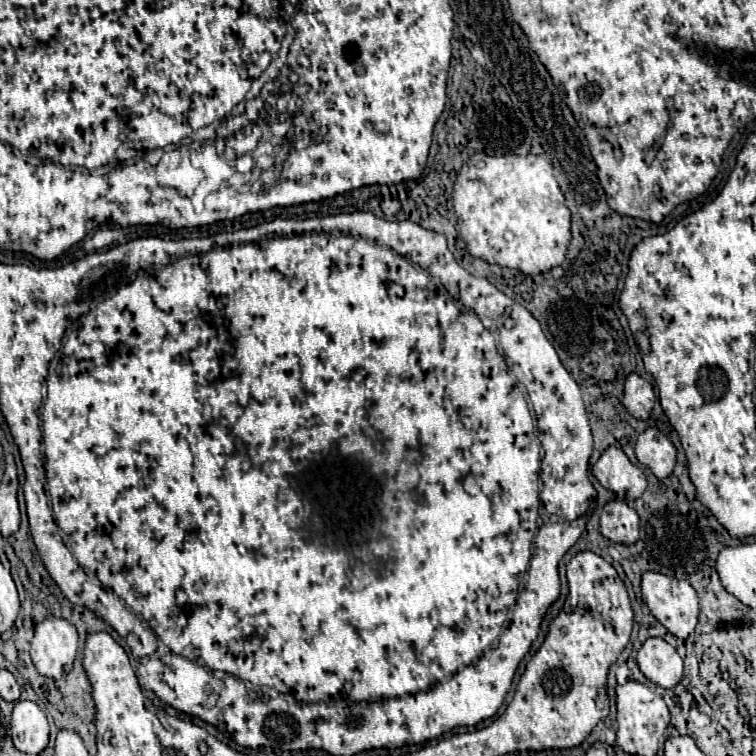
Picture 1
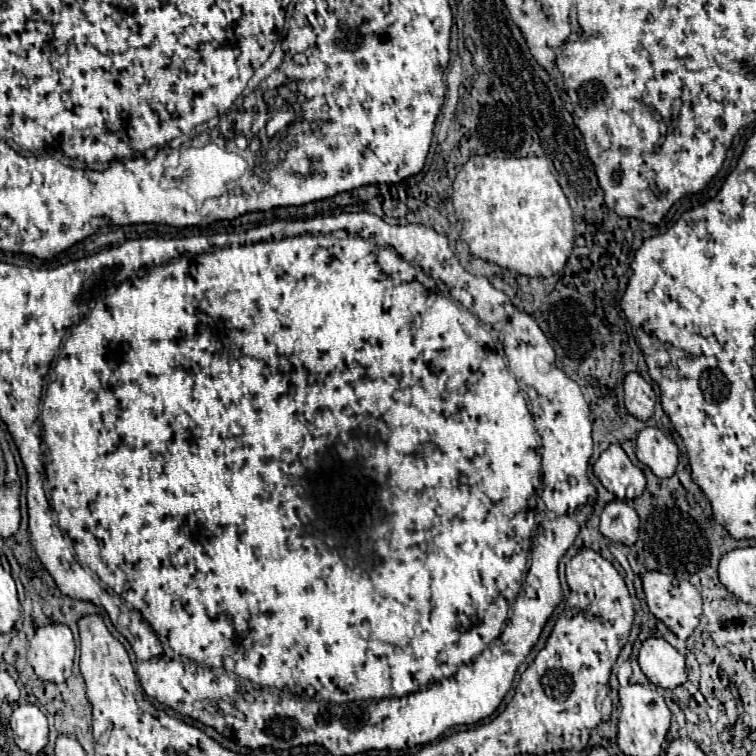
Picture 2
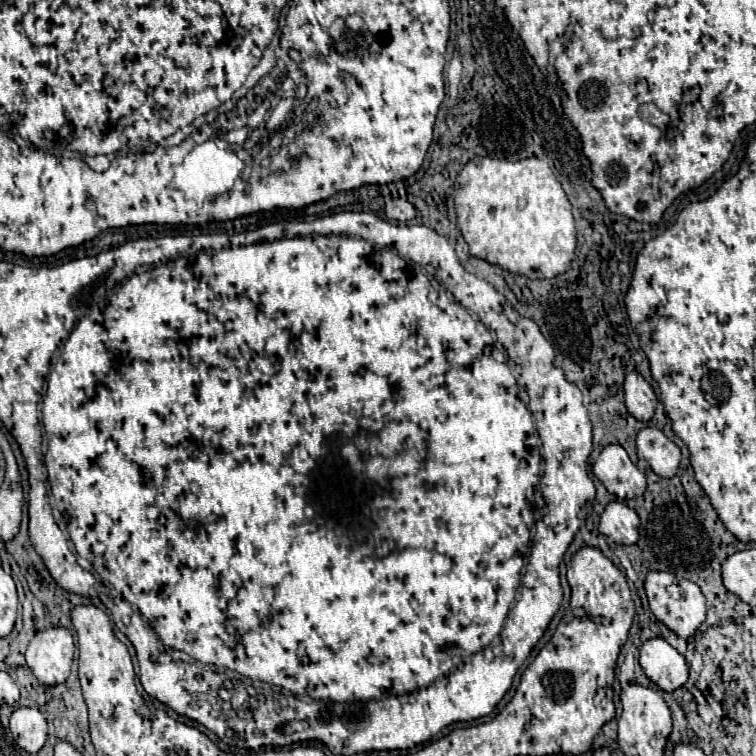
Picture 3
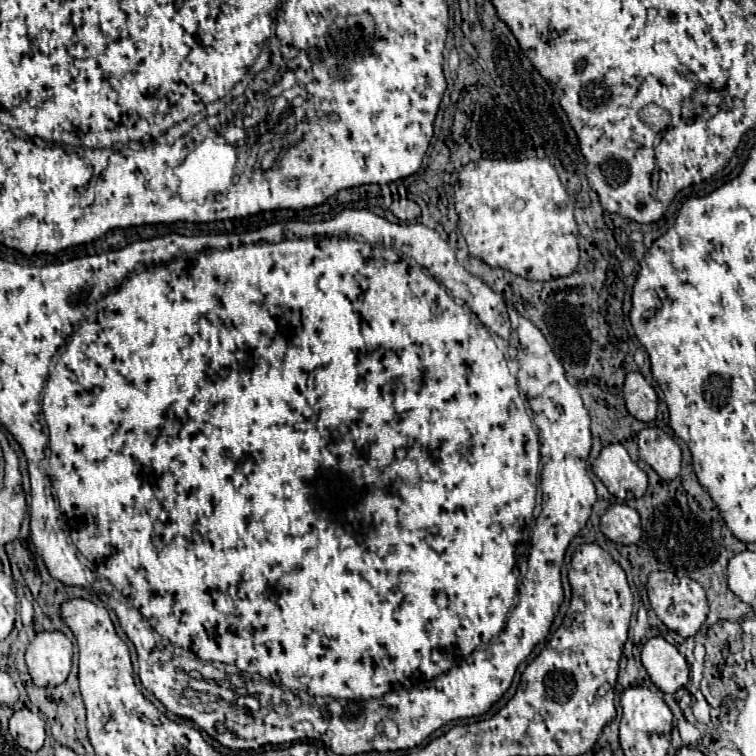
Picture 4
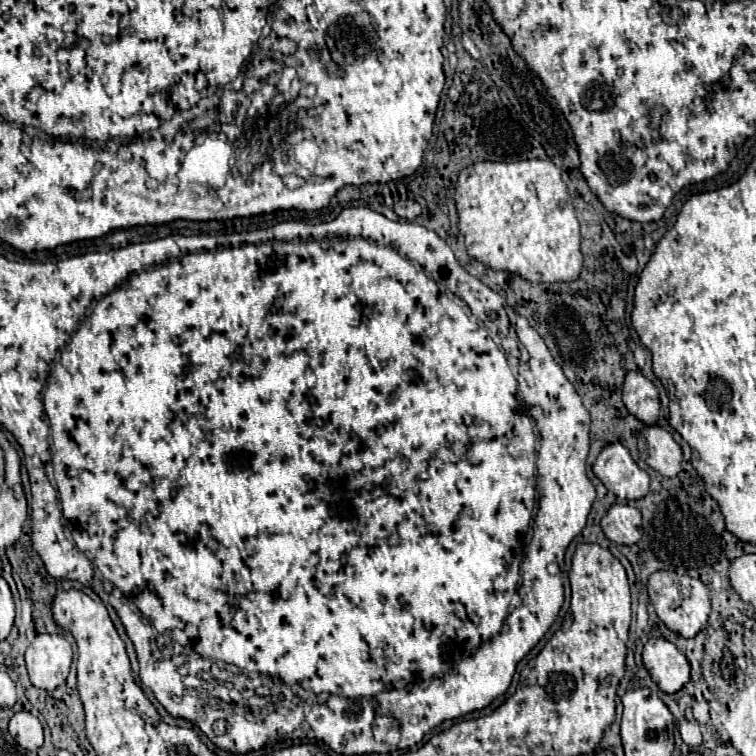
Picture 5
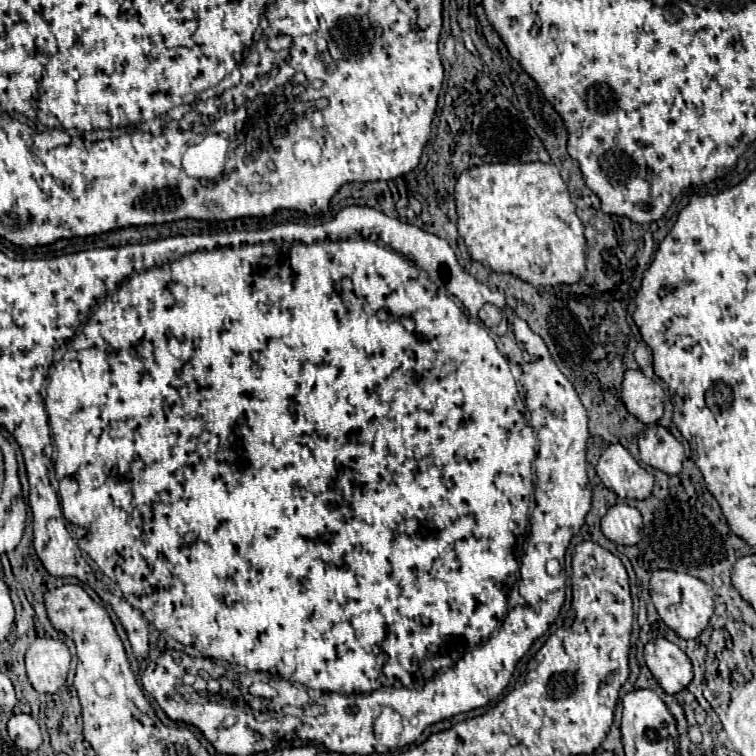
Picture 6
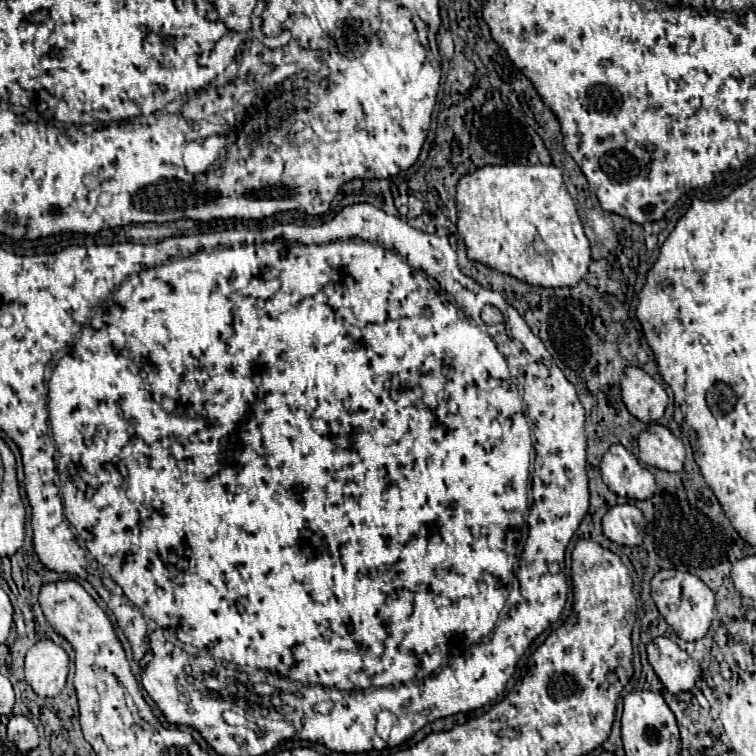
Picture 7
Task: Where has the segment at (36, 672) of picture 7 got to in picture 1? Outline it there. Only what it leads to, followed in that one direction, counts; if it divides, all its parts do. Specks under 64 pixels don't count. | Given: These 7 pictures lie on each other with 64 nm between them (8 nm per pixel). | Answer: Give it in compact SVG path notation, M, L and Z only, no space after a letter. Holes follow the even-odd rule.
M48 616L34 628L30 657L42 676L64 678L74 664L78 652L76 628L56 616Z

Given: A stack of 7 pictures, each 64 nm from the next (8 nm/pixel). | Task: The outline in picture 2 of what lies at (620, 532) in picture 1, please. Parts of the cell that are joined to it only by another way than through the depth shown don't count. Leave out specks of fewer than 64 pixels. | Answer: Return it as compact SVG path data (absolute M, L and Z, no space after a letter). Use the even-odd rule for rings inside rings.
M622 500L606 504L600 514L600 532L612 542L632 546L638 540L638 514Z

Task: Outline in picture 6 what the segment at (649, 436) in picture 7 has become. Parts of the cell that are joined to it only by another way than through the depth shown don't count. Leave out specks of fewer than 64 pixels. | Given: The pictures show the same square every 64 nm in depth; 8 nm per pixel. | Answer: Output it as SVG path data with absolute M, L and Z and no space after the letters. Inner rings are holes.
M650 424L640 436L640 460L656 470L662 470L664 474L680 474L682 460L684 460L684 448L682 444L660 424Z

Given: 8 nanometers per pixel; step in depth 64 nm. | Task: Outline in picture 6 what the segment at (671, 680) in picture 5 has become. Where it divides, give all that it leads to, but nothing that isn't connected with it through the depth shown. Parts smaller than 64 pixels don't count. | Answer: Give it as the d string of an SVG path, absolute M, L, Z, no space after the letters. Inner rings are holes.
M656 638L644 646L644 660L666 694L684 690L692 680L692 662L666 638Z

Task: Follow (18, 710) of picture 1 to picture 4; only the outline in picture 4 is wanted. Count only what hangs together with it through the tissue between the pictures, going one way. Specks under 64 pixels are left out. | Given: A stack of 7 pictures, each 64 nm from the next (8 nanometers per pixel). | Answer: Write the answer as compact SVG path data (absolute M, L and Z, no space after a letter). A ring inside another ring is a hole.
M22 708L22 710L16 710L12 714L12 720L10 720L10 730L12 730L12 738L26 750L30 752L38 752L44 744L44 720L34 714L32 710L28 708Z

